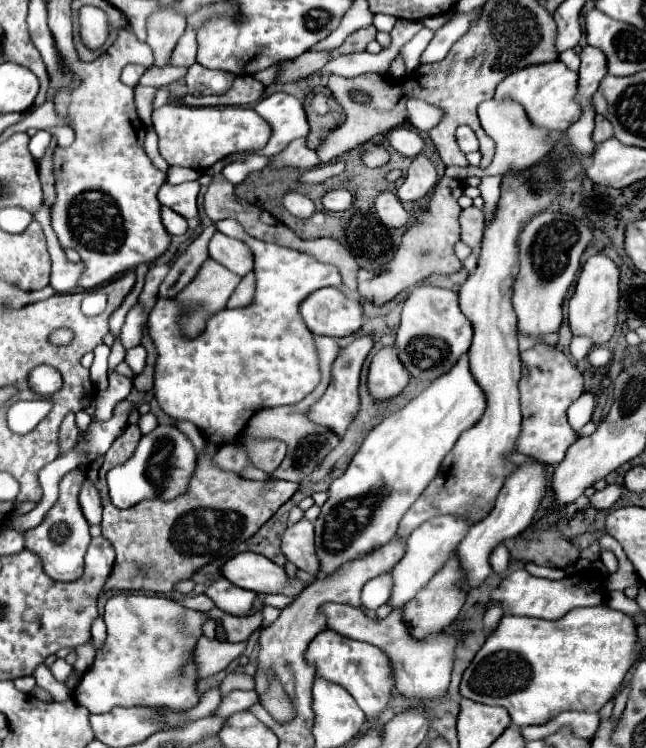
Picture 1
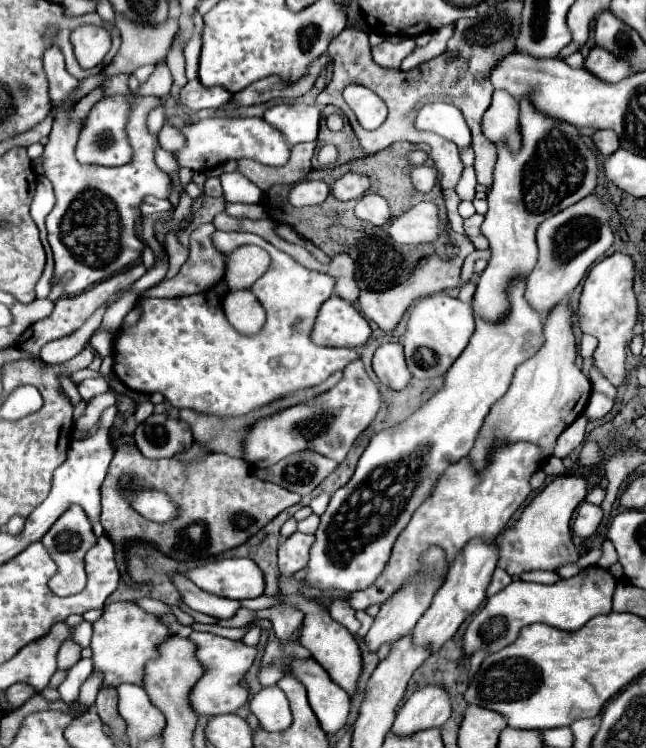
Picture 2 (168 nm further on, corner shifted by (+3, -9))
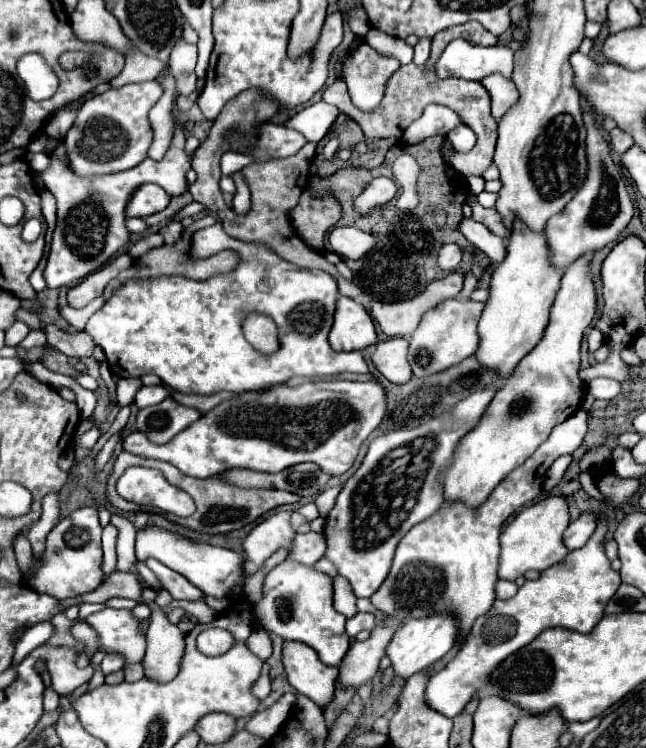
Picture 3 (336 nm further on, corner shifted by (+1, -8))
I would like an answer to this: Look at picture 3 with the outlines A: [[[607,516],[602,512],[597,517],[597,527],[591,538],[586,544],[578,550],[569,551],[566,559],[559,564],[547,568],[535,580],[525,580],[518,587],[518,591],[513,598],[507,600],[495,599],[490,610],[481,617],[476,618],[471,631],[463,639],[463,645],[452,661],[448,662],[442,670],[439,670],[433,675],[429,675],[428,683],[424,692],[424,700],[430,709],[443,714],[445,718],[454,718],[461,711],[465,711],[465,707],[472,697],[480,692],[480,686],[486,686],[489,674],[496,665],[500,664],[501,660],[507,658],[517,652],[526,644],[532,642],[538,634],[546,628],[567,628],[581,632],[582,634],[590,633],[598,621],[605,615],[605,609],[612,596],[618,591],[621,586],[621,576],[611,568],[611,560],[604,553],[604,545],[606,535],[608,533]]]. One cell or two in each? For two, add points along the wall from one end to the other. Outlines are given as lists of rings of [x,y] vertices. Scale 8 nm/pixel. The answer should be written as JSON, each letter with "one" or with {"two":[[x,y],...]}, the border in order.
{"A":"one"}

